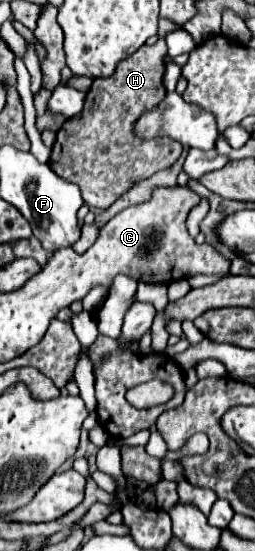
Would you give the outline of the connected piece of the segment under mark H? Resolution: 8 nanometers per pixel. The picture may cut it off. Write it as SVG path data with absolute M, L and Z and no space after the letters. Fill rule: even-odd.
M157 40L155 46L145 44L135 54L121 60L113 76L95 78L91 90L87 92L85 110L69 118L57 132L57 140L49 156L49 166L57 176L79 186L85 204L91 208L107 210L139 180L145 180L159 170L171 168L183 152L181 142L169 136L155 136L145 140L137 138L133 132L135 122L145 114L145 110L159 106L167 94L163 86L165 54L165 40Z

